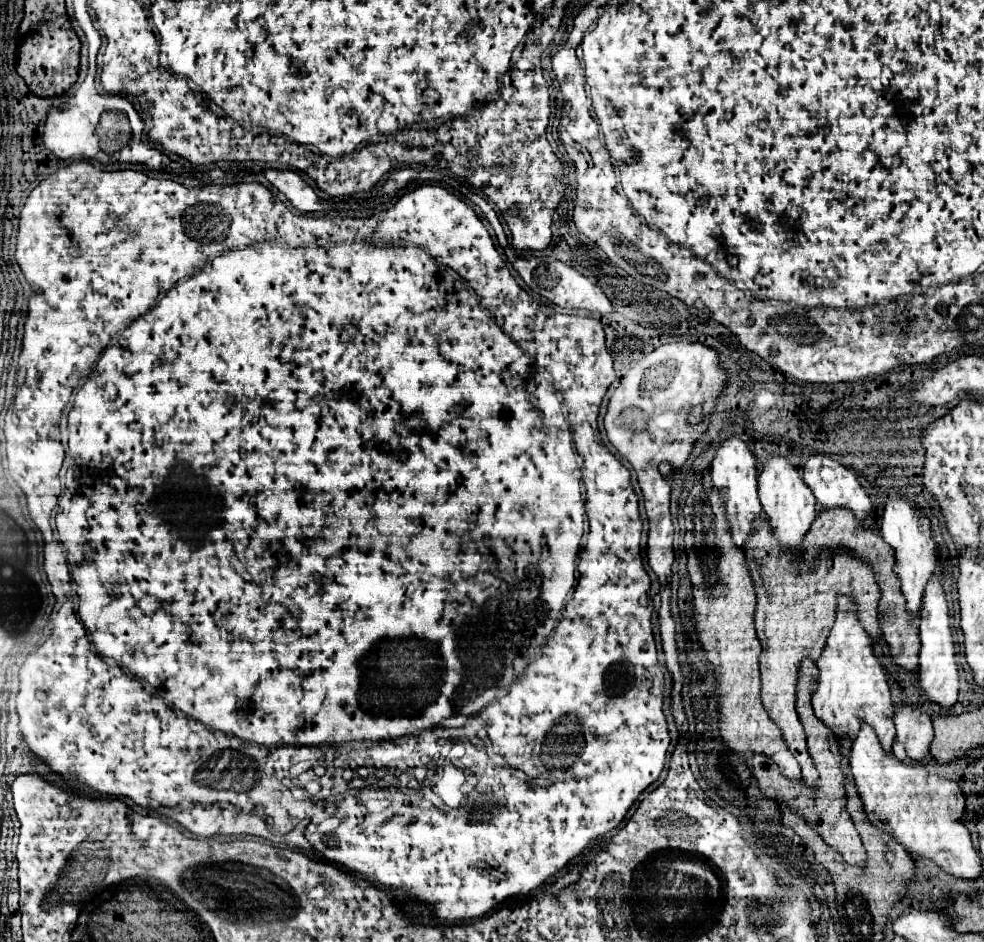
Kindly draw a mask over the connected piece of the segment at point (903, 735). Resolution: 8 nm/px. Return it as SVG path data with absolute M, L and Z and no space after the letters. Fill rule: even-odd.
M901 705L895 711L895 727L897 741L905 747L907 757L911 761L927 761L931 759L929 745L933 739L933 725L929 715L925 715L919 707Z

